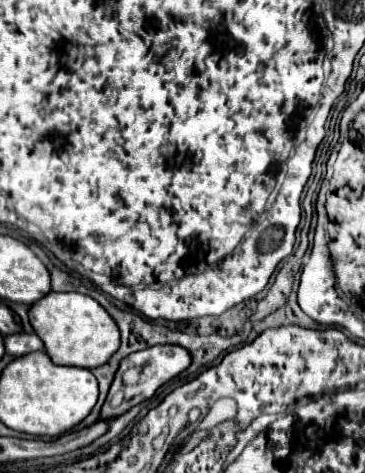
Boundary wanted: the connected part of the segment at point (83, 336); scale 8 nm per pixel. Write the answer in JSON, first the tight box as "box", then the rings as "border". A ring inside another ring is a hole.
{"box":[28,292,120,366],"border":[[[48,292],[30,306],[28,318],[34,332],[44,342],[46,354],[60,366],[102,366],[120,346],[116,322],[94,298],[80,292]]]}

